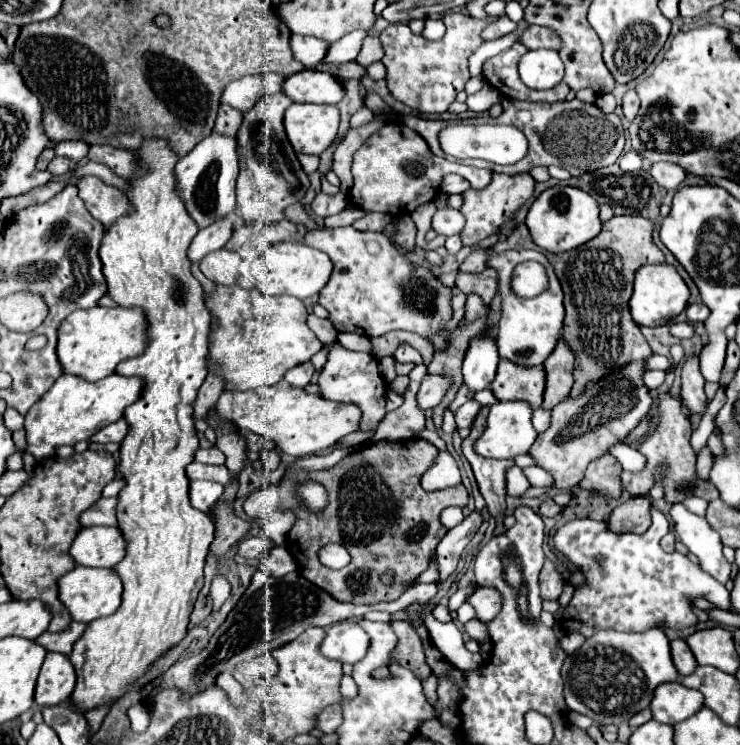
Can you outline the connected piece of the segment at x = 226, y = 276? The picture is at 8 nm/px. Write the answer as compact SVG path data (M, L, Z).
M217 250L209 256L205 256L205 260L201 262L201 272L219 286L235 286L237 278L239 278L239 264L241 258L237 252L231 250Z

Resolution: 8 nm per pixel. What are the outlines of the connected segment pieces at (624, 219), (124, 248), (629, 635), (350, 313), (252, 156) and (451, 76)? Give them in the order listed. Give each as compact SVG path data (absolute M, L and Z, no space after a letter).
M613 216L609 222L603 224L601 232L589 240L587 244L563 252L563 254L549 254L549 262L561 280L565 292L565 322L563 322L563 338L569 342L569 348L575 354L575 370L573 370L573 388L571 394L581 394L585 382L603 378L609 370L621 368L625 362L631 360L647 360L653 356L647 340L643 338L639 326L633 322L633 344L631 344L631 314L629 314L629 298L633 292L633 274L637 268L645 264L661 264L663 252L651 240L653 222L641 216Z
M147 140L139 150L139 158L147 172L141 178L131 180L131 188L125 192L135 212L107 228L99 250L109 286L107 294L123 308L143 310L147 320L149 346L145 346L139 356L127 358L115 368L119 376L137 376L145 384L139 400L125 410L129 432L119 448L119 472L125 480L125 488L117 496L115 516L117 528L125 536L127 550L125 558L113 566L113 572L123 582L123 602L109 618L97 618L97 622L89 622L83 636L73 644L73 652L69 656L77 670L77 686L71 698L75 706L85 712L121 698L127 692L127 686L137 680L155 658L159 658L185 636L189 614L193 612L197 594L203 588L203 568L209 546L215 538L215 526L211 518L191 506L189 478L185 474L185 466L193 462L193 454L199 448L193 404L207 376L211 332L211 314L203 302L201 284L193 278L191 262L187 258L187 248L197 234L197 224L189 218L189 214L185 214L181 198L177 198L177 188L173 182L173 162L177 162L177 154L169 150L167 142Z
M661 628L645 632L595 632L579 650L565 658L561 676L565 680L565 702L571 710L615 726L647 708L653 690L661 682L679 678L671 660L669 640Z
M341 226L307 232L303 240L309 246L325 252L333 260L335 268L327 286L319 292L319 304L329 310L329 320L335 330L355 330L365 336L383 336L391 330L411 330L425 338L431 338L435 350L445 348L447 334L443 334L441 328L451 318L451 290L445 288L427 268L419 268L411 264L405 256L401 256L381 232L361 232L353 226Z
M273 94L261 98L255 108L245 112L243 124L237 134L237 156L239 156L239 178L237 178L237 214L245 222L253 222L257 228L265 224L273 224L283 218L283 210L299 202L307 188L309 178L303 172L293 146L287 146L285 138L285 126L283 126L283 114L287 106L291 104L291 98L285 98L283 94Z
M450 12L444 14L442 20L446 32L437 42L413 34L407 24L391 24L379 36L385 50L383 64L387 68L389 92L399 102L425 114L443 114L455 100L457 92L463 90L465 82L469 80L467 60L483 42L479 36L481 30L495 18L489 16L487 20L473 20L467 14Z

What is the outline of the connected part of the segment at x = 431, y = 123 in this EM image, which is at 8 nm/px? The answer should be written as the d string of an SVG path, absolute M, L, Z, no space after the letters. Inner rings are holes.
M407 114L407 116L403 116L403 122L405 122L405 126L415 128L415 130L429 142L429 148L433 148L433 154L443 156L443 152L441 152L441 148L439 148L439 140L437 140L439 130L441 130L443 126L447 126L443 120L425 120L425 118Z

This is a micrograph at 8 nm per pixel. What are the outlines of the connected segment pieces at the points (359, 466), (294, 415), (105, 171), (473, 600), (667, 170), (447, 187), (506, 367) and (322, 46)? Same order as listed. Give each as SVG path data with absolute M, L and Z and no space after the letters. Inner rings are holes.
M425 438L415 440L403 440L403 442L389 442L381 440L369 446L359 448L357 452L347 454L337 466L331 470L323 470L317 474L311 474L311 480L321 480L321 484L327 490L327 506L319 514L311 514L309 510L303 510L299 506L297 522L293 524L289 536L287 536L287 550L293 554L293 558L299 564L299 570L309 582L321 586L325 592L333 594L333 598L353 604L375 604L375 602L389 602L397 600L405 590L409 590L417 576L427 568L429 556L433 554L437 542L445 536L447 528L441 526L439 514L447 506L467 506L467 490L463 484L457 484L453 488L441 490L441 492L425 492L419 484L423 472L433 464L439 450ZM327 542L343 542L345 548L351 552L351 564L341 570L329 570L325 568L319 558L317 550ZM393 568L397 578L395 586L385 588L379 582L379 576L383 570Z
M279 380L273 386L263 386L249 392L225 390L217 400L217 410L237 422L241 430L251 430L267 440L273 440L281 452L303 458L313 452L333 446L343 436L357 432L361 424L361 408L355 404L339 404L325 400L319 394L309 394L303 388L291 386L287 380Z
M89 161L84 166L76 167L74 176L94 175L102 179L107 185L114 186L118 189L125 190L128 183L117 176L110 168L104 164Z
M477 588L473 596L469 596L469 604L477 610L477 618L483 622L491 622L497 612L501 612L501 600L503 596L495 588Z
M657 162L651 166L649 172L655 182L665 190L675 190L685 180L685 172L681 170L681 166L673 166L671 162Z
M449 174L449 176L445 176L445 182L441 184L441 188L449 194L463 194L465 190L471 188L471 184L465 178L457 176L457 174Z
M499 360L499 368L495 380L491 382L491 392L499 402L523 400L533 410L541 406L545 390L545 372L541 366L533 370L521 370L521 366L513 366L513 362Z
M299 34L291 36L293 58L299 60L305 68L315 68L315 64L319 64L323 60L327 46L329 44L321 42L319 38L313 38L313 36L299 36Z

